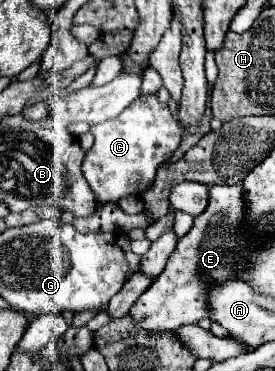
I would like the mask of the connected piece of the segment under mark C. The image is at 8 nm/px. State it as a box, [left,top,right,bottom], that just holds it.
[82,96,182,204]

